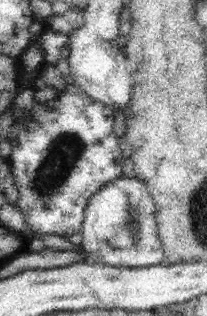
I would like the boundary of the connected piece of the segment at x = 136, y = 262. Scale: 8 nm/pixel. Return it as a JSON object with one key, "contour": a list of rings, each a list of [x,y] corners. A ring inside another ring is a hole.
{"contour":[[[121,176],[94,193],[86,205],[80,234],[80,247],[88,253],[87,262],[120,268],[142,268],[165,262],[165,250],[160,241],[155,215],[155,202],[145,184],[136,177]]]}

